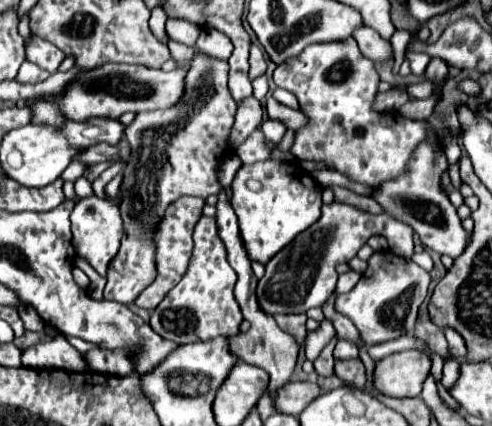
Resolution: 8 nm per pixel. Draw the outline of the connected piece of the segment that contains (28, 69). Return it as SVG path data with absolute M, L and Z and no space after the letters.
M24 61L20 71L18 71L16 81L20 81L20 83L38 83L38 81L44 81L48 77L50 77L48 71L42 71L38 65L34 65L30 61Z

